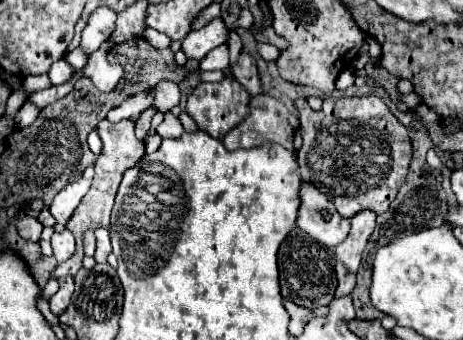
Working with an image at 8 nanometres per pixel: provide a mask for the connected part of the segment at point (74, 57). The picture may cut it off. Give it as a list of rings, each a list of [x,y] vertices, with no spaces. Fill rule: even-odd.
[[[75,49],[67,55],[67,61],[75,67],[75,69],[83,69],[87,65],[87,53],[83,53],[81,49]]]

